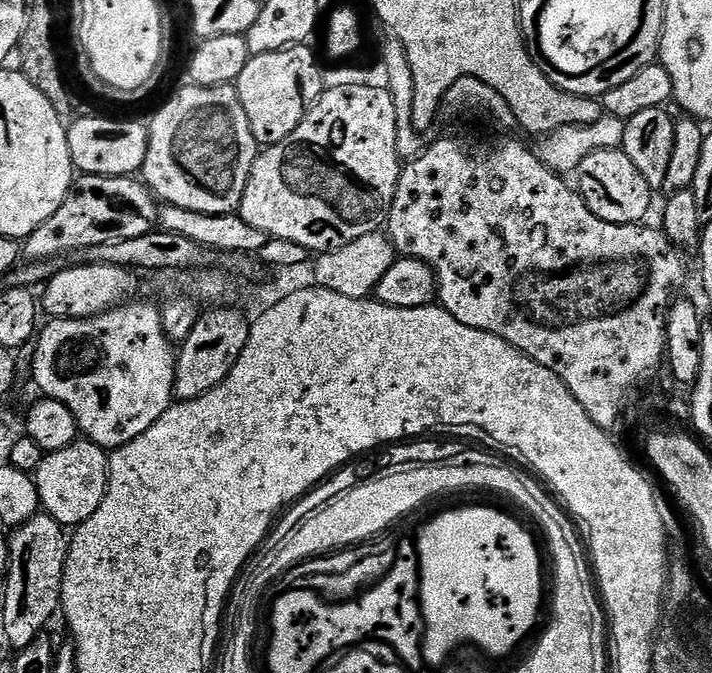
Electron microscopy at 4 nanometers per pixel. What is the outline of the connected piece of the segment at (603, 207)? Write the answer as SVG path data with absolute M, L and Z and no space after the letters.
M619 148L598 150L590 158L582 158L574 173L574 184L589 210L611 224L639 224L652 208L654 189Z

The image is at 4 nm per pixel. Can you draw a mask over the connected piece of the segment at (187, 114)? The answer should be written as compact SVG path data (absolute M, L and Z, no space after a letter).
M189 83L185 88L180 88L160 109L156 117L148 124L148 149L146 150L146 162L142 169L142 180L149 192L157 201L164 204L173 204L182 210L190 210L198 214L230 214L236 212L242 202L242 194L246 190L246 182L250 178L250 170L254 166L258 155L258 145L254 134L250 130L250 122L246 118L246 110L242 110L242 102L238 98L238 90L235 84L223 84L222 86L194 86Z

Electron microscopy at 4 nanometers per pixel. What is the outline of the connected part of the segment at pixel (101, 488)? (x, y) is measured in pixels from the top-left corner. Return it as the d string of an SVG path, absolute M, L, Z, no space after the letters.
M87 438L77 439L76 443L66 446L66 450L47 453L34 473L41 509L53 516L61 526L75 526L86 522L86 518L90 518L90 514L94 514L94 510L102 506L102 498L108 493L108 457L109 453L105 449Z

